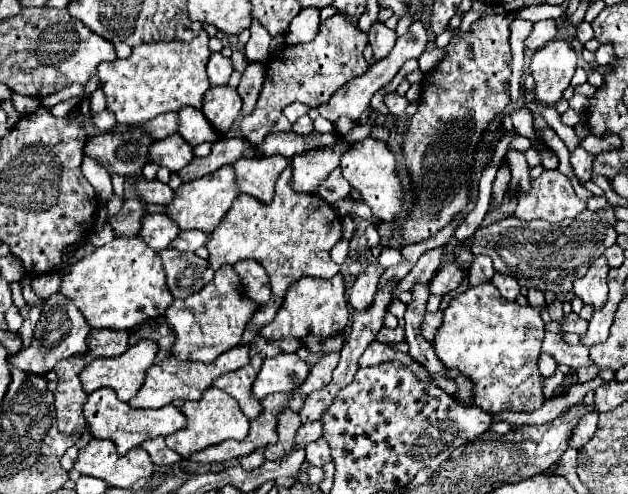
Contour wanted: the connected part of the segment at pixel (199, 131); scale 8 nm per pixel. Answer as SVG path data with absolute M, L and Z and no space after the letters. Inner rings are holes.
M185 108L185 110L179 110L179 114L181 114L179 134L187 142L193 142L193 146L201 142L217 142L221 138L221 134L217 134L217 130L211 126L211 122L205 118L201 110Z

